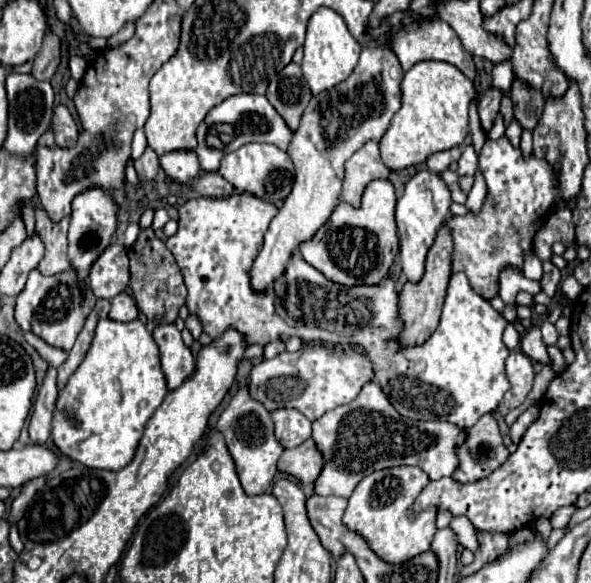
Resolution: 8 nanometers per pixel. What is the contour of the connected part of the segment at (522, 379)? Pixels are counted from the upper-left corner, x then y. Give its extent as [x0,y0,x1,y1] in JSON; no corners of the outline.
[498,349,534,415]

